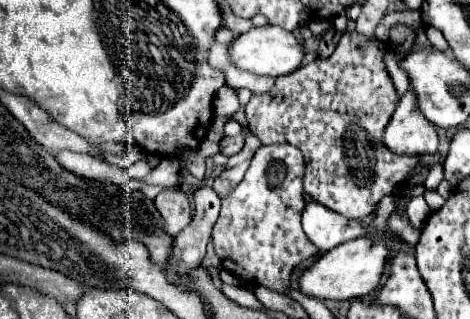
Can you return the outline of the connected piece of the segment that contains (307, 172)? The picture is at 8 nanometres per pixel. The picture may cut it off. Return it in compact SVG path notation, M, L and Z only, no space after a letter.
M346 31L326 61L312 61L290 75L276 79L276 85L264 93L254 95L244 107L246 123L262 145L288 143L304 155L304 191L324 207L344 215L346 219L366 219L382 199L396 189L396 183L406 183L410 169L418 163L416 157L400 157L390 153L382 143L382 131L388 125L398 103L394 85L382 63L382 49L388 43L366 39L356 31Z

